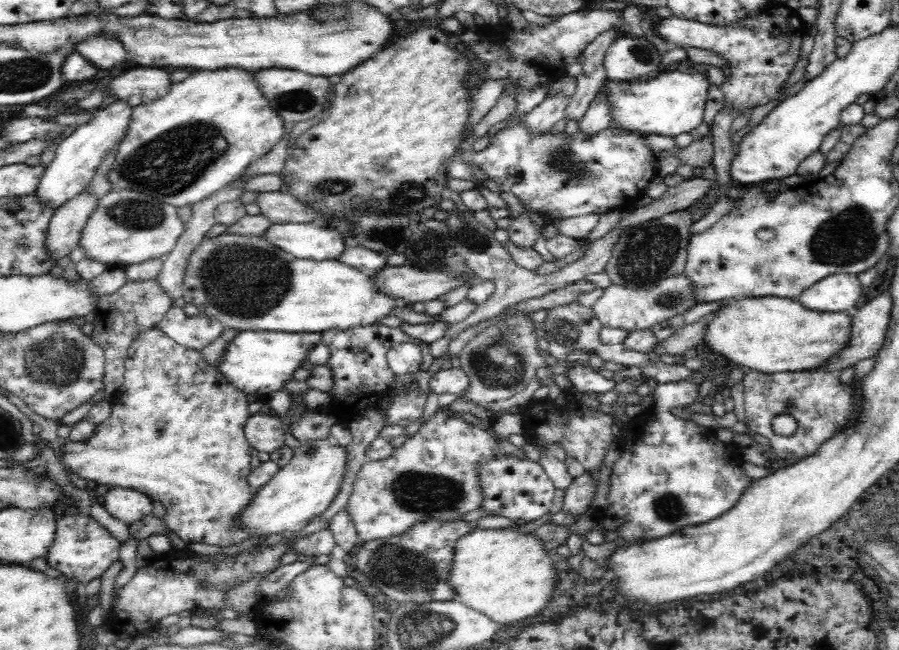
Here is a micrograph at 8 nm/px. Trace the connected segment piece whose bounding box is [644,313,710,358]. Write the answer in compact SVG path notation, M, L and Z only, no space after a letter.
M710 313L701 317L698 322L679 328L670 338L666 338L664 341L656 340L656 344L644 353L648 355L650 352L654 352L659 358L663 354L682 356L688 350L694 349L703 340L708 320L710 320Z

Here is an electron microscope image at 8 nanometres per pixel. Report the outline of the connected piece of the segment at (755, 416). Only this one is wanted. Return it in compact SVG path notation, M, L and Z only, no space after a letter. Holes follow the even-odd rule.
M750 371L743 376L745 420L752 431L768 438L770 448L762 451L767 461L793 461L812 456L834 432L846 428L846 424L854 420L858 414L854 404L856 385L854 382L842 385L838 379L826 371L777 372L769 375ZM783 414L796 419L796 430L790 436L776 434L771 425L775 416Z

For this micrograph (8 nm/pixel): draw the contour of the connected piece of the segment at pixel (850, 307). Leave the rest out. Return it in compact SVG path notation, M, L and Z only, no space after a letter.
M840 272L804 289L796 301L816 312L847 312L853 315L862 288L858 276Z

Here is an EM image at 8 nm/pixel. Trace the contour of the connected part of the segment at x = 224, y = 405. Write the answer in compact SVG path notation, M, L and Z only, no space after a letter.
M156 328L140 334L127 350L124 382L111 404L110 416L104 422L96 425L94 434L86 442L67 441L60 446L61 454L58 458L66 474L76 474L86 480L91 487L104 485L108 489L114 487L136 489L136 491L144 493L154 500L160 500L168 510L168 514L163 516L164 526L186 544L204 542L204 544L216 544L216 546L230 546L230 544L238 544L238 542L245 540L247 531L242 528L242 521L238 520L238 516L242 514L244 508L255 496L254 491L248 487L248 481L246 481L248 474L250 474L251 460L249 453L251 446L243 433L244 424L247 423L249 417L249 403L246 400L246 395L234 387L232 383L228 383L227 377L222 375L218 369L208 364L200 351L177 344L168 336L165 336L160 328Z

